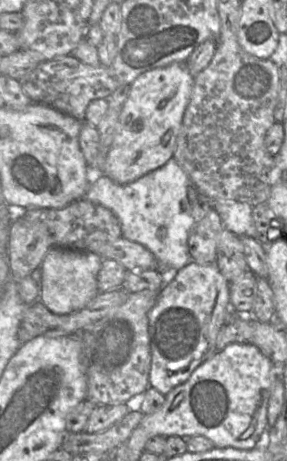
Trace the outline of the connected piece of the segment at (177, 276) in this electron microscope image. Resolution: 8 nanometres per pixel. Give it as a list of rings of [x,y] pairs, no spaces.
[[[190,261],[174,272],[148,313],[151,366],[149,385],[164,396],[183,384],[192,372],[217,351],[216,339],[231,318],[229,283],[215,264]]]

